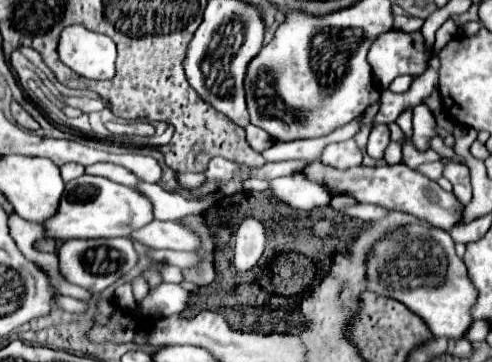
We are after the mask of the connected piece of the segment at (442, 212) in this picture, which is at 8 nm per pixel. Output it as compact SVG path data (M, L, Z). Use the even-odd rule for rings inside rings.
M314 161L308 167L304 167L302 173L310 181L324 185L332 195L338 195L338 193L350 195L362 203L374 203L384 209L404 211L404 213L410 213L416 219L420 219L432 227L440 227L444 231L450 231L452 225L456 223L456 219L460 219L462 203L458 203L458 199L454 199L454 193L446 193L436 181L424 177L422 173L410 169L402 163L380 165L380 167L358 165L358 167L350 167L350 169L336 169L336 167L324 165L320 161Z

